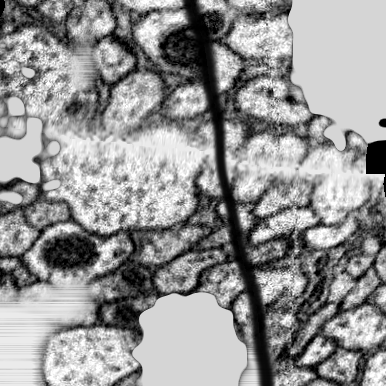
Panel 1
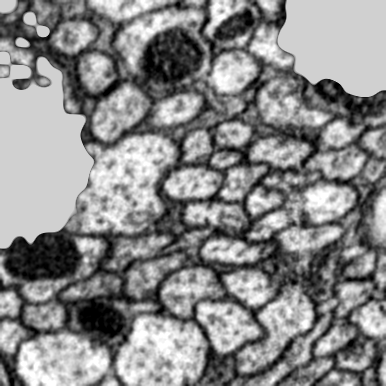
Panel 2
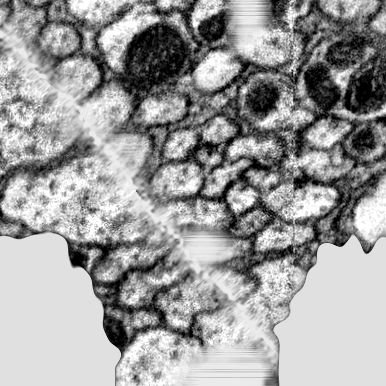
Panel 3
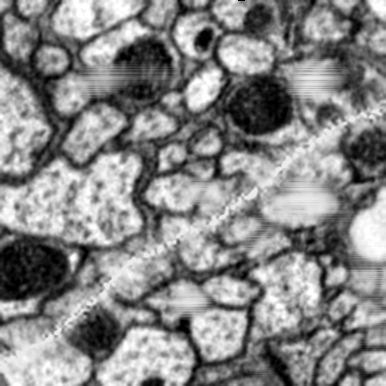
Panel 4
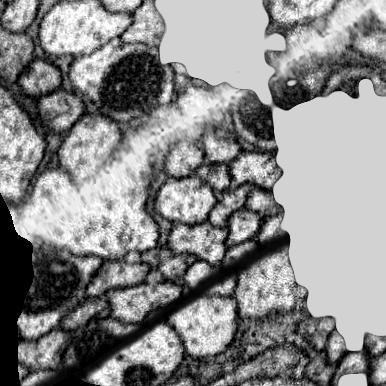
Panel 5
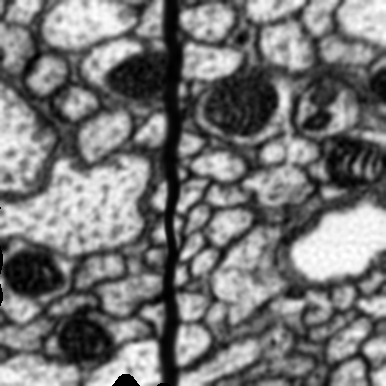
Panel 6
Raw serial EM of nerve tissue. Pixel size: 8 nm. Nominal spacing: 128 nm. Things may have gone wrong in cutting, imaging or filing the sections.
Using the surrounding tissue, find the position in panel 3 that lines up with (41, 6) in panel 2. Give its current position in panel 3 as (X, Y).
(35, 0)

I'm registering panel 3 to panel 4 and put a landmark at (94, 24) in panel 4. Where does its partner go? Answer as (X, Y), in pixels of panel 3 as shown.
(93, 13)

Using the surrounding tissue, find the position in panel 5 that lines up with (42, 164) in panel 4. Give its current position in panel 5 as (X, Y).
(45, 175)

